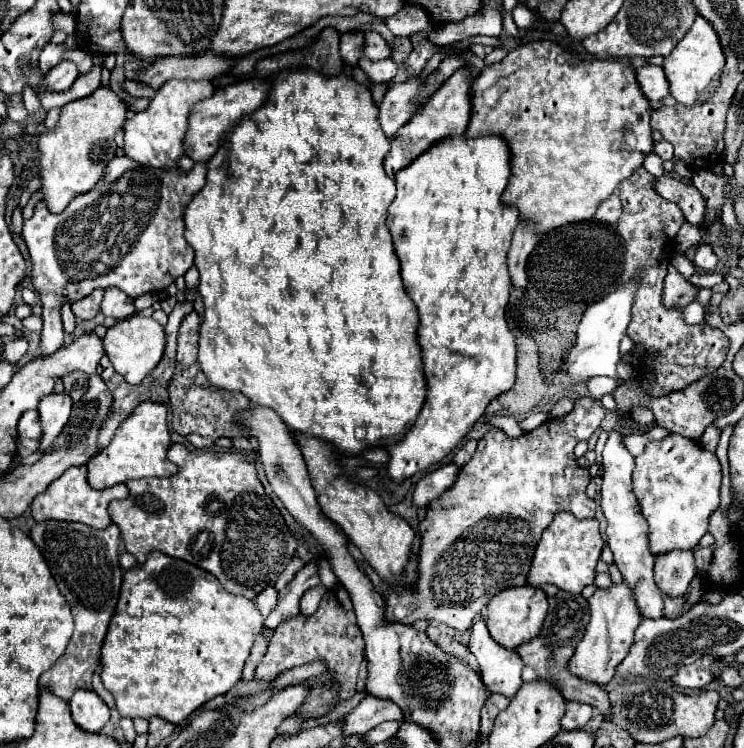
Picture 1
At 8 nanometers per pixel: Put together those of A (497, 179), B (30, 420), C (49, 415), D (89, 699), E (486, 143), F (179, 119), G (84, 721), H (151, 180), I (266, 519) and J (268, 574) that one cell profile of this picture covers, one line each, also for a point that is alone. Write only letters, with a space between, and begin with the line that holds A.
A E
B
C
D G
F
H
I J

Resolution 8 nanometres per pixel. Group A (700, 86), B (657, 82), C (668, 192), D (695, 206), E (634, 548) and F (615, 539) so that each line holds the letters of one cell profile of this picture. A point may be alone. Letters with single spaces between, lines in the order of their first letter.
A
B
C D
E F

